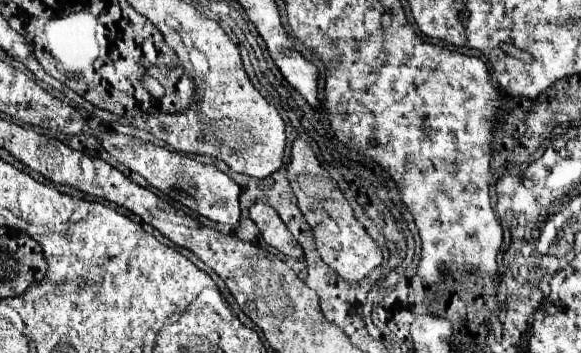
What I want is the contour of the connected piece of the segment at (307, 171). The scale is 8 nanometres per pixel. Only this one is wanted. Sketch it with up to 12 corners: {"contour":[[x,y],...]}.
{"contour":[[291,144],[287,178],[323,262],[347,282],[381,264],[311,146]]}

